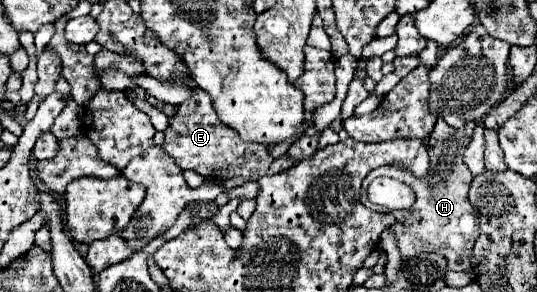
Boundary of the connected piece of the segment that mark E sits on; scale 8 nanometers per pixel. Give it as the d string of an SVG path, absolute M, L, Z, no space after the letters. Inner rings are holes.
M198 89L188 101L178 105L178 111L170 119L170 125L164 133L164 151L174 157L176 165L180 165L182 169L194 169L202 177L212 181L224 181L236 175L244 177L246 181L258 181L268 173L268 167L272 163L270 147L242 141L234 129L228 129L228 125L218 119L208 93L204 93L202 89Z

